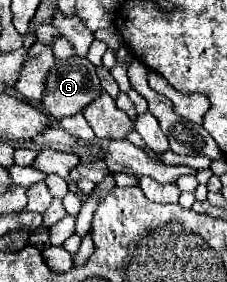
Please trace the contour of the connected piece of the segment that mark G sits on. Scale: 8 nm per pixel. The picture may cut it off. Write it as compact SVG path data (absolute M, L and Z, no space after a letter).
M71 57L71 59L57 59L53 69L47 73L47 83L45 83L45 95L41 99L43 109L53 117L53 119L63 119L69 115L77 115L85 105L89 105L97 93L101 93L101 85L95 73L95 65L87 59L81 57Z

